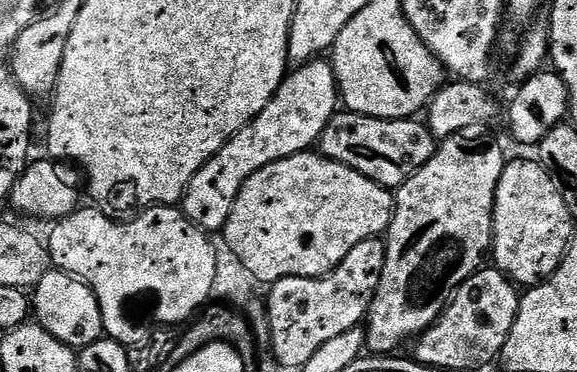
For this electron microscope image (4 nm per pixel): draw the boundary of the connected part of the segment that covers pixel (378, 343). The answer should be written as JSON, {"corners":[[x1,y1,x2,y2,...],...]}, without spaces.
{"corners":[[479,129,463,130,443,139,436,154,395,191,396,211,386,235,386,264,366,319,366,346,373,355,388,356,404,341,429,330,452,301,456,289,481,269,480,262,492,245,492,209,496,203,498,180,506,165,504,150]]}

